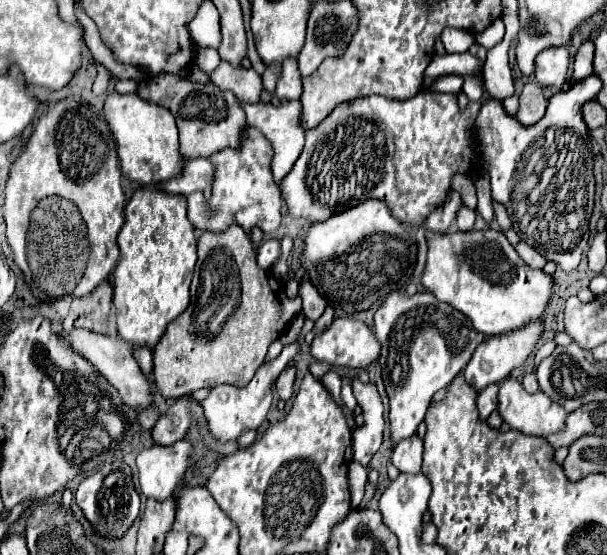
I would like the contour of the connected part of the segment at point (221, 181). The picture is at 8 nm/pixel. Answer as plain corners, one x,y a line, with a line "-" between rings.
248,127
248,135
238,151
220,151
218,155
212,155
210,161
216,167
210,201
206,201
202,193
188,197
188,219
194,227
220,233
230,225
240,225
246,233
250,233
252,227
260,227
264,233
274,233
280,227
282,197
270,175
270,143
266,143
258,131
250,131

